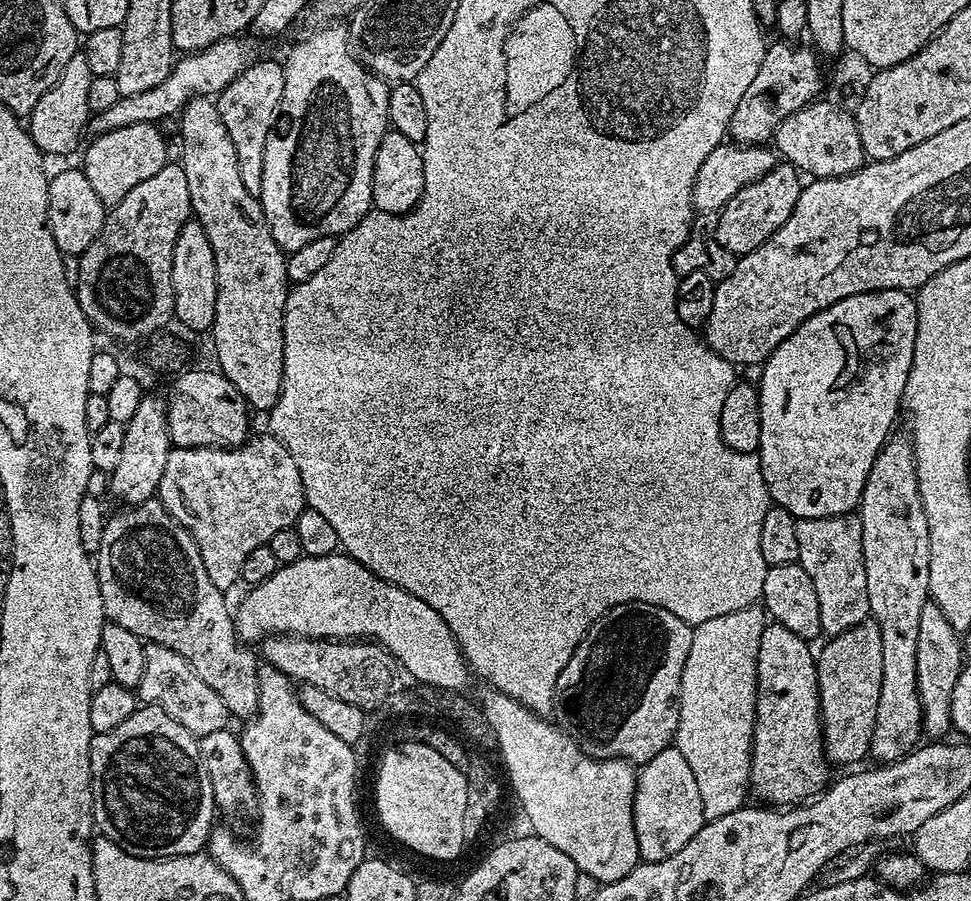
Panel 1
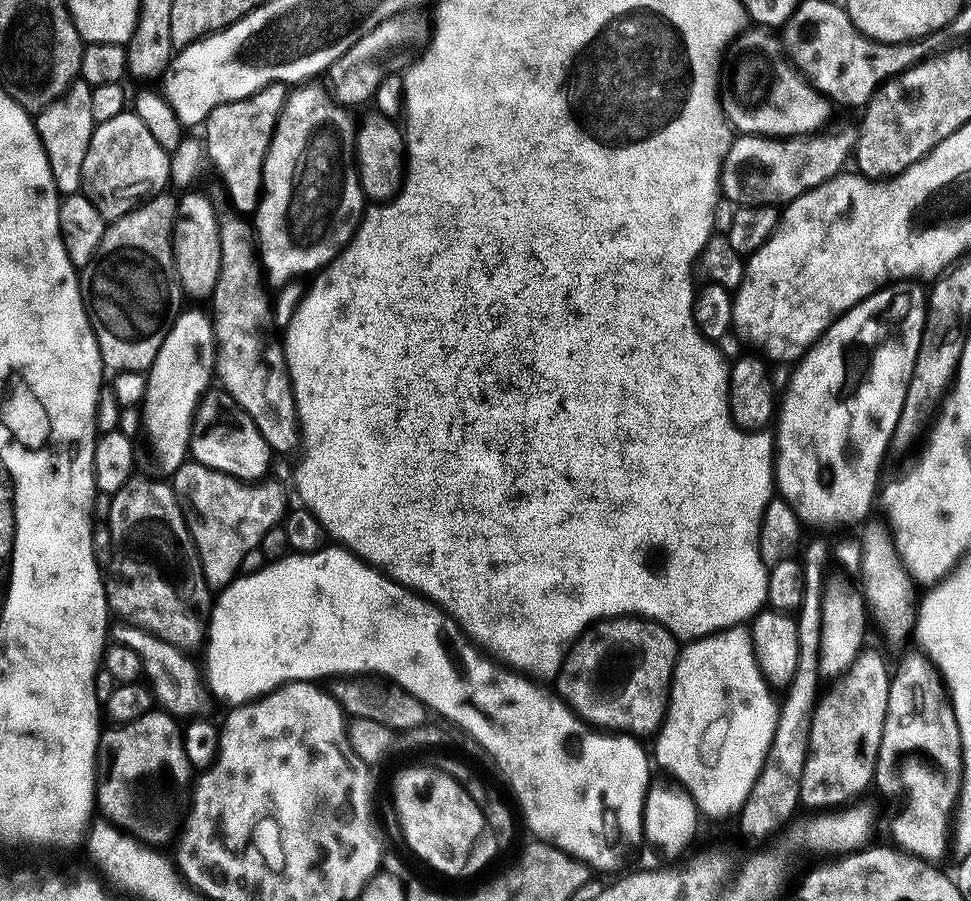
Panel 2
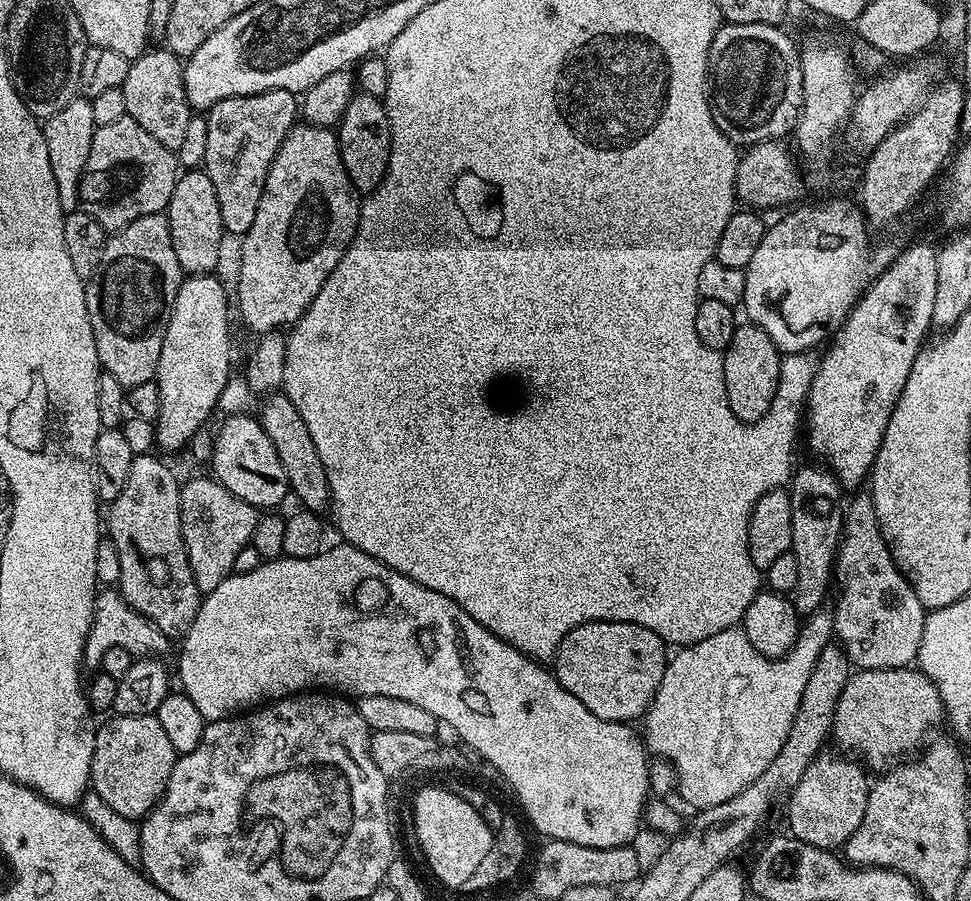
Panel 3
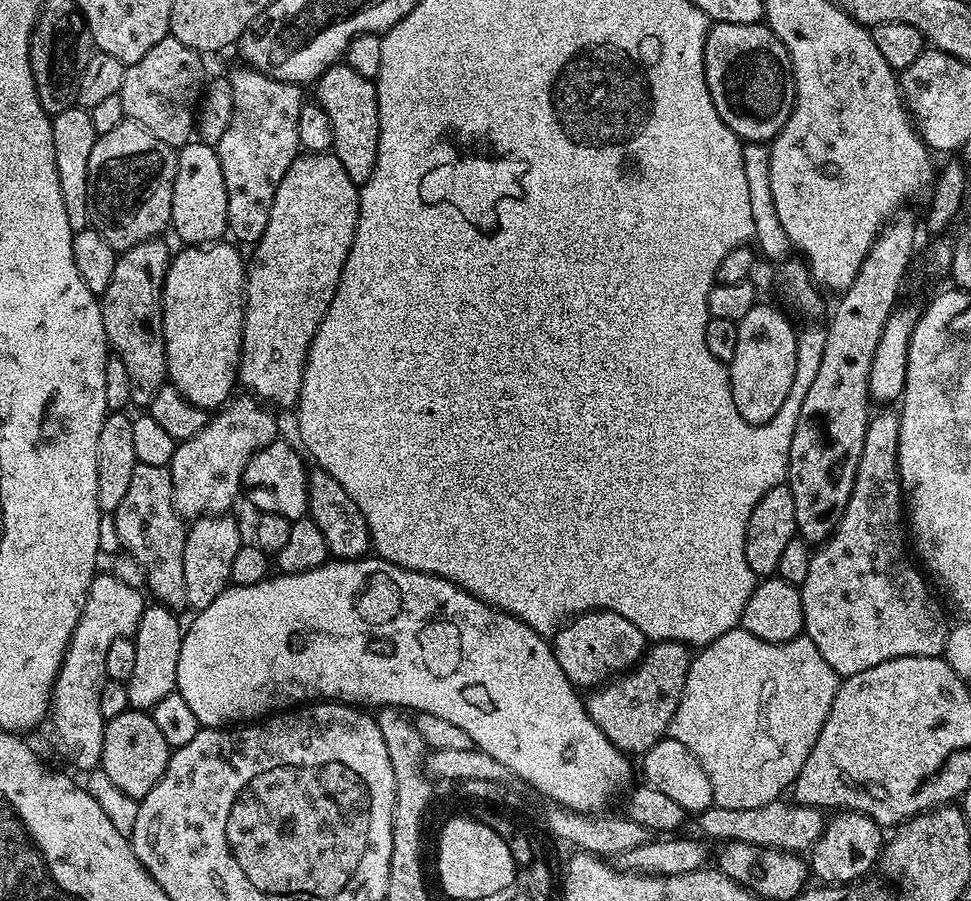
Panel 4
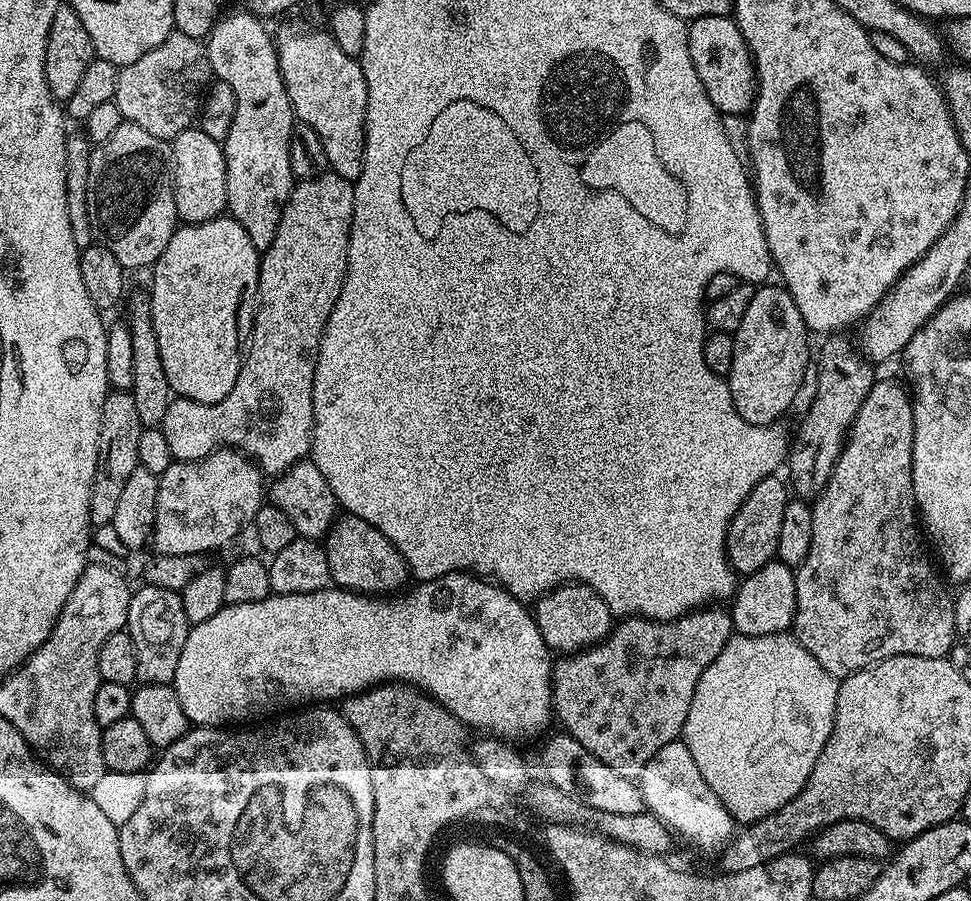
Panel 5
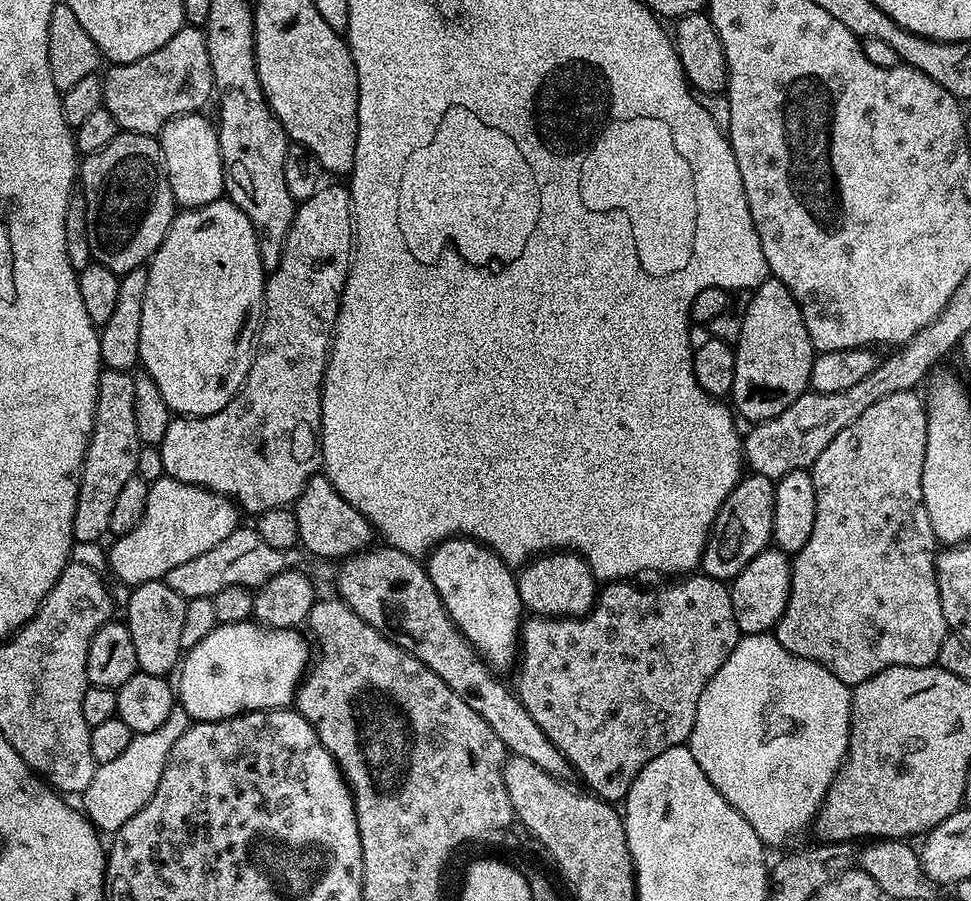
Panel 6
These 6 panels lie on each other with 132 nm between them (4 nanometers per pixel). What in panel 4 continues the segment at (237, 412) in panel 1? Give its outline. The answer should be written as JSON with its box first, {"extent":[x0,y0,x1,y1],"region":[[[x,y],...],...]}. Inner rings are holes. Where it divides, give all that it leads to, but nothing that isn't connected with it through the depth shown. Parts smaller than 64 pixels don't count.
{"extent":[242,438,310,521],"region":[[[277,438],[250,458],[244,471],[242,488],[246,496],[248,492],[248,500],[256,507],[257,513],[282,514],[291,521],[305,519],[308,511],[310,472],[307,467],[304,469],[305,457],[301,456],[283,438]]]}

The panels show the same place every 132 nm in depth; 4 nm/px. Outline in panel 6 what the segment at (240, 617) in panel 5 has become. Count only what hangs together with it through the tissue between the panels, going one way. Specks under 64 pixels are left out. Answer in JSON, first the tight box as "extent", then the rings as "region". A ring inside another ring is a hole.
{"extent":[178,536,526,722],"region":[[[453,536],[428,553],[426,571],[456,629],[476,647],[488,667],[493,670],[508,668],[511,664],[513,667],[518,660],[520,629],[526,609],[520,601],[516,576],[507,562],[476,540]],[[243,620],[242,622],[234,622],[233,624],[217,624],[214,630],[210,630],[210,634],[206,634],[206,638],[202,638],[202,642],[198,642],[198,646],[187,649],[186,655],[183,657],[182,663],[178,668],[178,677],[180,676],[180,688],[178,684],[178,704],[186,710],[186,714],[193,721],[203,722],[206,720],[229,720],[235,716],[243,716],[246,712],[269,712],[272,708],[289,707],[296,699],[296,690],[300,686],[301,680],[304,679],[310,667],[310,655],[308,656],[309,641],[304,641],[305,633],[295,628],[268,628],[265,624],[258,624],[252,620]]]}

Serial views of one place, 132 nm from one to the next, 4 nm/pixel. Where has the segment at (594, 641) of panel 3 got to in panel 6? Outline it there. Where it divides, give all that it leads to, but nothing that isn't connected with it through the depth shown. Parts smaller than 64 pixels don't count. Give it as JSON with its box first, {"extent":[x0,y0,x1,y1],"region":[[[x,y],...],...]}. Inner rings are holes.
{"extent":[516,550,598,616],"region":[[[571,550],[545,552],[523,565],[516,576],[520,601],[538,616],[584,616],[596,605],[598,581],[583,556]]]}

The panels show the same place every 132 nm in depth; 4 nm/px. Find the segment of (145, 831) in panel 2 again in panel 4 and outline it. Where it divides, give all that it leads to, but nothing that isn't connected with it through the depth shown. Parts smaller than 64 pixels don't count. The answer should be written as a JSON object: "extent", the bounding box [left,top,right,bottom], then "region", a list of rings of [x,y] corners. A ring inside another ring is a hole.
{"extent":[100,710,170,800],"region":[[[129,710],[118,714],[118,718],[107,721],[102,738],[100,768],[114,782],[114,786],[130,798],[143,800],[162,778],[168,765],[170,749],[166,738],[154,726],[154,718],[144,710]]]}

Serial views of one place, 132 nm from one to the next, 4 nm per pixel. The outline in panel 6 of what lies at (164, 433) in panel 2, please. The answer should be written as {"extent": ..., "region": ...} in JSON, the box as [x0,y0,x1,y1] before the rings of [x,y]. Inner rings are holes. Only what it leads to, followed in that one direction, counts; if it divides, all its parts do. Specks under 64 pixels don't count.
{"extent":[138,198,266,416],"region":[[[221,198],[210,202],[201,208],[190,208],[177,211],[172,217],[172,225],[158,250],[146,265],[148,277],[146,278],[146,298],[142,301],[142,331],[138,333],[138,350],[140,351],[140,364],[143,371],[154,382],[158,382],[158,390],[162,398],[166,398],[166,406],[176,416],[209,416],[218,414],[222,406],[226,406],[233,398],[240,393],[240,388],[244,384],[245,378],[252,365],[254,355],[254,345],[258,340],[258,333],[262,327],[262,317],[264,314],[264,285],[266,283],[266,273],[262,266],[260,257],[260,247],[254,226],[242,210],[227,198]]]}

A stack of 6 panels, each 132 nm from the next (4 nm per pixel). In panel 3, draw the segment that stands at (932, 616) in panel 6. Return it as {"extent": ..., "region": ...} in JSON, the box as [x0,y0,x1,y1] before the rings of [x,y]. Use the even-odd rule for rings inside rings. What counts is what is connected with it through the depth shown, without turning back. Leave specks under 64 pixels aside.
{"extent":[834,495,926,670],"region":[[[871,495],[858,497],[852,509],[847,509],[834,572],[841,588],[834,611],[834,634],[851,663],[860,670],[915,665],[924,638],[926,609],[892,556]]]}

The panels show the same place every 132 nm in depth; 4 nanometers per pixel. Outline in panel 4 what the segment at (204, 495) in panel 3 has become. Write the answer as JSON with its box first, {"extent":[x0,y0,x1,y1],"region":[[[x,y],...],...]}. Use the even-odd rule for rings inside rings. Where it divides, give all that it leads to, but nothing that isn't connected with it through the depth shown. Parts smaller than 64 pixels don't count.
{"extent":[182,514,242,610],"region":[[[228,514],[202,516],[187,525],[182,570],[186,574],[189,609],[199,610],[210,606],[210,602],[214,602],[214,598],[229,587],[232,578],[230,566],[234,566],[234,554],[238,554],[242,543],[240,528],[230,517]]]}

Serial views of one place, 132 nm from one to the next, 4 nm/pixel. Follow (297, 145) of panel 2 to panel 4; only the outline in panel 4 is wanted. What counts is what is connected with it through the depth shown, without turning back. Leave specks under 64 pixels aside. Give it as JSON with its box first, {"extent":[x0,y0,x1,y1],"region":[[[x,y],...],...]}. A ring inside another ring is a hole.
{"extent":[238,151,360,409],"region":[[[331,151],[326,152],[304,152],[297,155],[296,160],[286,170],[282,182],[278,182],[276,193],[274,194],[274,206],[270,206],[270,222],[266,222],[266,234],[254,245],[256,252],[246,264],[246,279],[244,281],[244,333],[240,343],[240,367],[238,369],[238,380],[241,385],[245,384],[247,391],[255,399],[261,402],[267,402],[277,409],[288,408],[295,409],[296,400],[300,396],[300,387],[302,386],[302,374],[304,373],[304,364],[308,360],[308,351],[310,342],[330,306],[330,302],[336,293],[336,287],[340,281],[340,275],[344,269],[344,263],[348,257],[348,251],[352,245],[352,239],[356,233],[356,223],[360,217],[360,188],[346,174],[346,166],[338,162],[338,158]]]}

